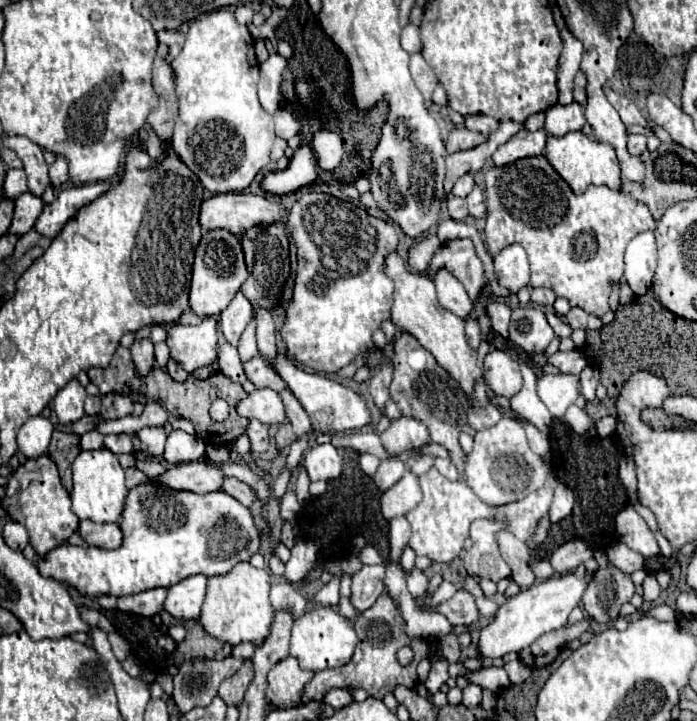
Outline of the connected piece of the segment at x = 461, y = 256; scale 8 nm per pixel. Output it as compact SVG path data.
M453 239L441 245L441 249L433 255L427 267L427 277L435 277L439 269L447 269L455 275L463 285L473 303L479 303L483 291L487 287L485 265L477 257L471 239Z

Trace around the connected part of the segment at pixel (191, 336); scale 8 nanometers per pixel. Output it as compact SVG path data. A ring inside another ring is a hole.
M213 317L203 319L197 327L173 325L167 331L167 345L171 359L175 359L187 373L193 373L197 367L209 365L217 353L217 321Z

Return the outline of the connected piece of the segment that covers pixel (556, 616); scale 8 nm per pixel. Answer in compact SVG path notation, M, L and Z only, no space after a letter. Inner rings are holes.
M589 573L585 579L577 579L575 575L557 575L551 579L541 581L539 585L531 585L523 589L519 595L509 597L495 613L489 625L485 625L479 633L477 641L477 659L497 659L505 653L521 653L523 649L531 647L533 641L537 641L543 633L549 633L553 629L561 629L567 625L569 613L581 603L581 595L585 591L585 585L589 581Z

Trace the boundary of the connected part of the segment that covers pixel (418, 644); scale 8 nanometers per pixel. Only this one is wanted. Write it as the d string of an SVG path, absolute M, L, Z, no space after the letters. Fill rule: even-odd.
M381 595L373 607L365 609L361 613L361 617L355 621L355 631L359 637L355 655L351 657L351 661L343 667L337 669L325 669L325 671L317 671L313 675L313 679L305 685L303 689L303 701L321 701L325 697L327 691L331 691L333 687L347 687L347 689L365 689L371 697L375 699L383 699L387 693L391 693L397 685L405 685L405 687L415 687L417 685L417 663L427 657L429 653L429 641L423 639L409 639L403 633L403 619L399 609L395 607L393 599L389 595ZM409 645L415 651L415 661L409 667L401 667L397 663L397 649Z

